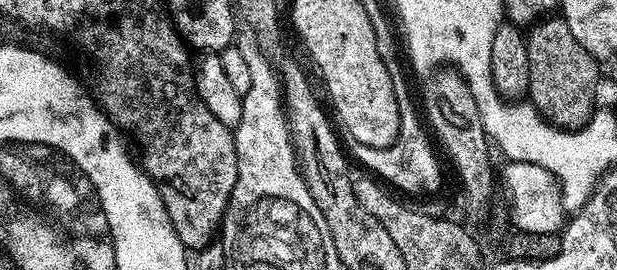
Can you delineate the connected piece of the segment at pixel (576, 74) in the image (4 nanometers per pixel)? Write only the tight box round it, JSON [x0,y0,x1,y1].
[526,18,601,128]

